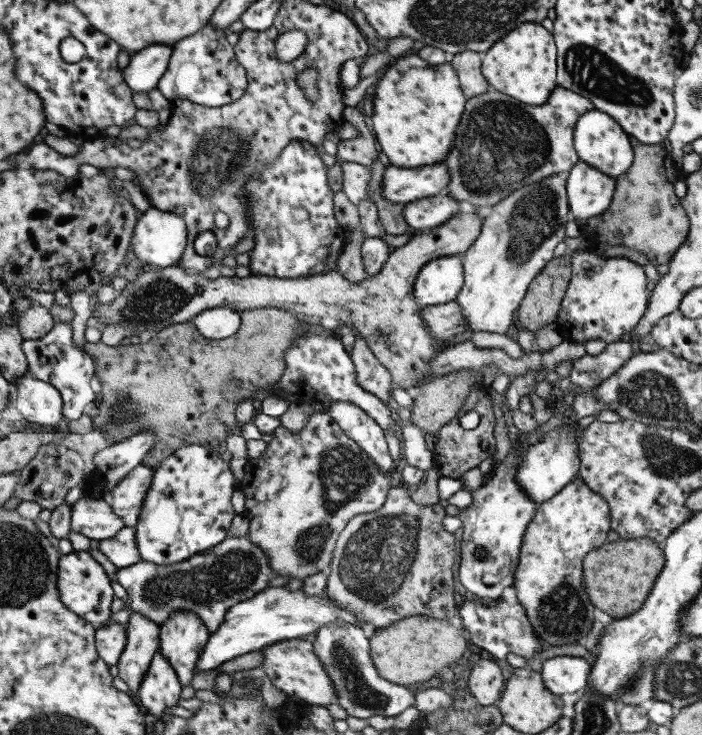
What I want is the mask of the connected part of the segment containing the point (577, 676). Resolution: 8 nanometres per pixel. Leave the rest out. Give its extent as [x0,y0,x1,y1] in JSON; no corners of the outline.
[539,655,590,697]

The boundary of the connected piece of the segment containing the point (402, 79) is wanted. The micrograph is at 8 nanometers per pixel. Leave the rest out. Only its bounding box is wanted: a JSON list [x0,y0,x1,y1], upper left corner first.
[372,54,468,168]

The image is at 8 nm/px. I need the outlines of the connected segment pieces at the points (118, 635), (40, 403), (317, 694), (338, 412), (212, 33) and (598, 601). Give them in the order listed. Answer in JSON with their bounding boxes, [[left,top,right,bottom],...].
[[95,621,126,665],[11,374,64,431],[261,639,337,707],[327,402,393,471],[157,22,247,106],[583,538,664,618]]

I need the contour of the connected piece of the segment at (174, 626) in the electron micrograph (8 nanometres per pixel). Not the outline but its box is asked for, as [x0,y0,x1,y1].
[159,612,209,686]

